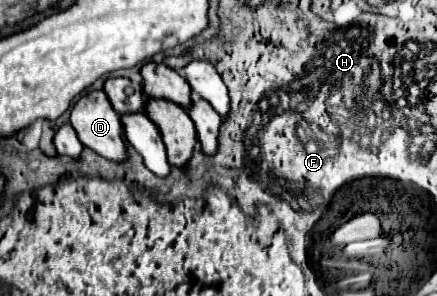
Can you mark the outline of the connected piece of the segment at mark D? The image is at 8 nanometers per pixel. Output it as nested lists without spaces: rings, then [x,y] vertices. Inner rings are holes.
[[[92,91],[84,97],[78,99],[78,103],[72,107],[70,111],[70,123],[72,127],[76,129],[80,141],[94,149],[96,153],[100,153],[102,157],[106,159],[112,159],[112,161],[126,161],[130,155],[128,155],[128,147],[126,147],[126,141],[124,141],[124,129],[122,129],[122,115],[114,111],[114,107],[110,105],[108,97],[104,91]]]

